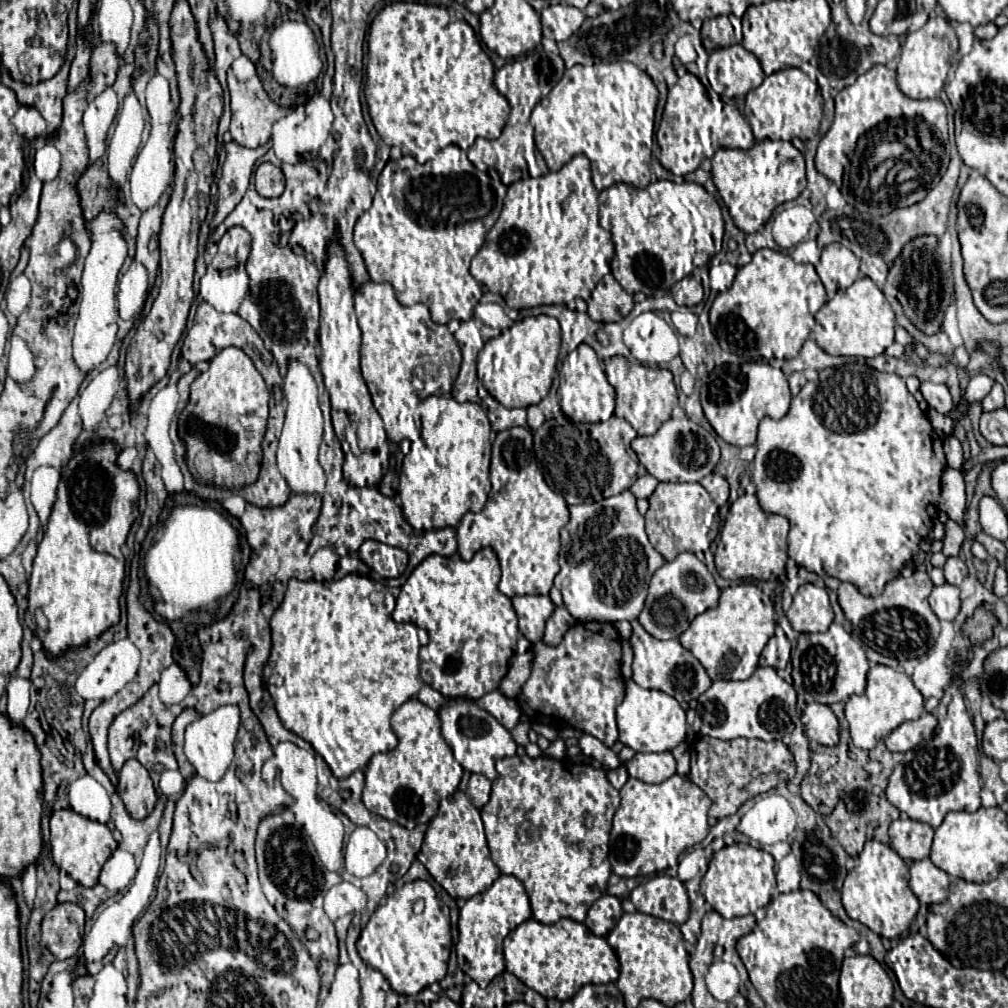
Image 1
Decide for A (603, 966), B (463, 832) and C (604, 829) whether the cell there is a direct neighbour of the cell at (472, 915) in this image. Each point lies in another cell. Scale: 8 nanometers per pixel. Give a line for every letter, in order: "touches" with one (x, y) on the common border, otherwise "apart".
A: touches (506, 936)
B: touches (483, 890)
C: touches (524, 890)

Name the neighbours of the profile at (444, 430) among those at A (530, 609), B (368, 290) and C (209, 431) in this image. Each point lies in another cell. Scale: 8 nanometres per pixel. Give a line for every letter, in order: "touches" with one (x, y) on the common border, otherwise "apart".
A: apart
B: touches (432, 395)
C: apart

